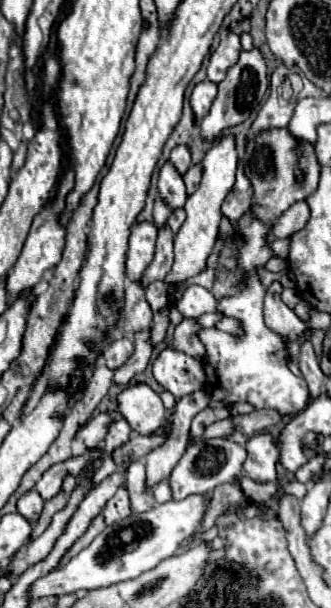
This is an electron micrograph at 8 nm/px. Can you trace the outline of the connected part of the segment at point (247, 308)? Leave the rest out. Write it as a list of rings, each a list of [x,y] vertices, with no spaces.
[[[247,212],[235,226],[237,232],[245,236],[243,244],[237,244],[239,250],[239,266],[245,270],[245,284],[243,290],[235,296],[223,298],[217,304],[217,310],[223,312],[223,316],[233,316],[241,320],[243,324],[243,336],[235,338],[227,332],[213,328],[203,328],[199,332],[201,342],[207,348],[203,366],[207,374],[207,392],[213,400],[221,400],[227,404],[233,402],[251,402],[255,408],[275,408],[281,414],[297,414],[301,412],[309,402],[309,390],[307,382],[299,376],[295,376],[287,368],[287,348],[285,342],[271,332],[263,322],[263,296],[265,290],[257,278],[255,268],[265,266],[265,262],[273,256],[271,248],[267,246],[267,230],[269,226],[261,224]]]

